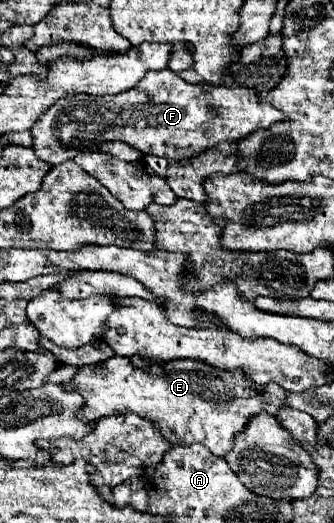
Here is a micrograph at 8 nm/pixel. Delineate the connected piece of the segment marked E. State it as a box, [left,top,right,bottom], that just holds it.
[72,356,288,456]

